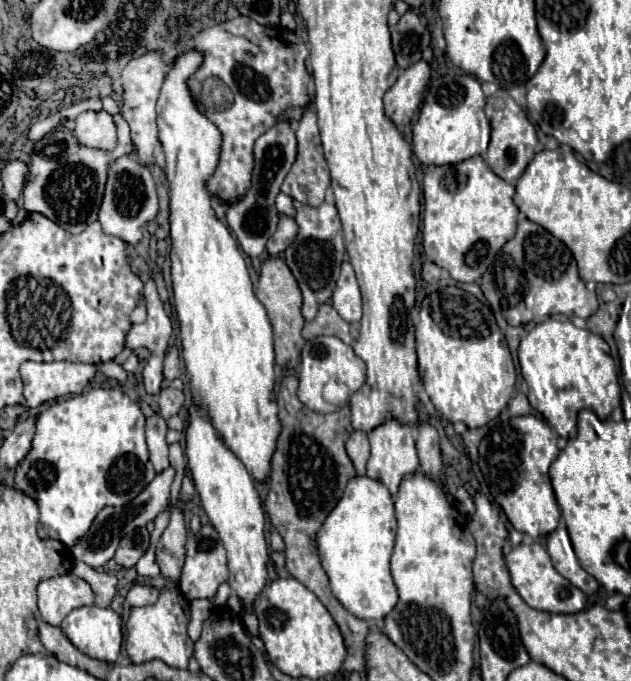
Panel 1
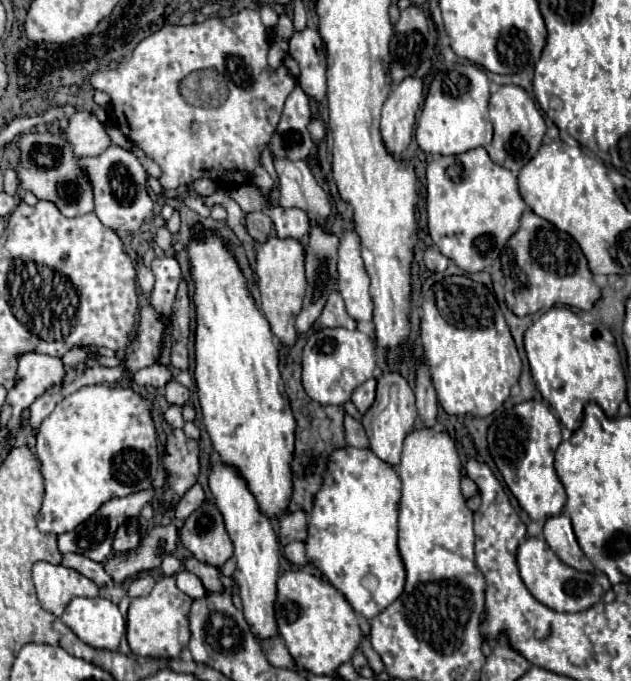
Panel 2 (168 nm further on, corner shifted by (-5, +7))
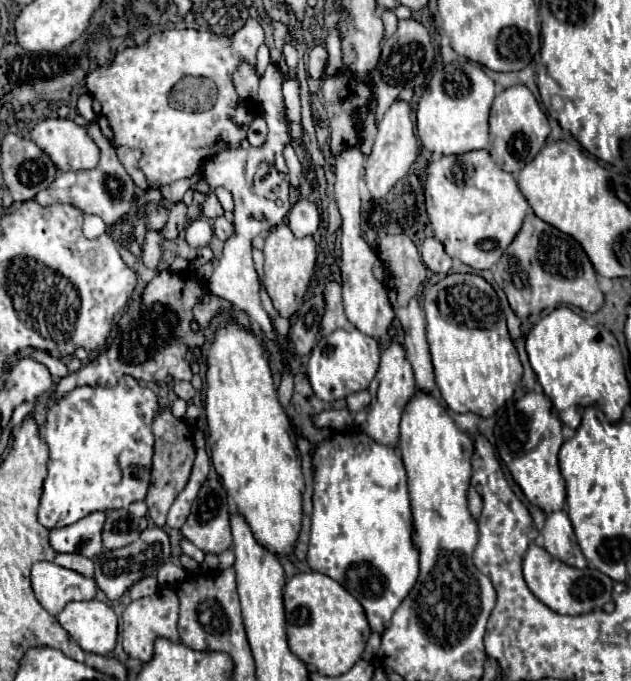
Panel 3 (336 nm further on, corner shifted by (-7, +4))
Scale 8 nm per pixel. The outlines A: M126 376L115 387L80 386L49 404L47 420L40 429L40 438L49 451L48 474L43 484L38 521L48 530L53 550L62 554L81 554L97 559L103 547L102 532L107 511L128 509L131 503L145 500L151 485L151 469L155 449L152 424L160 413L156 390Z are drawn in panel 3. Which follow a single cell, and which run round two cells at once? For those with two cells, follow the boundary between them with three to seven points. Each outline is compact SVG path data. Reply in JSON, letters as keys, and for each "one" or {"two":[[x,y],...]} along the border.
{"A":{"two":[[106,511],[93,511],[74,523],[62,527],[54,527],[50,530]]}}

